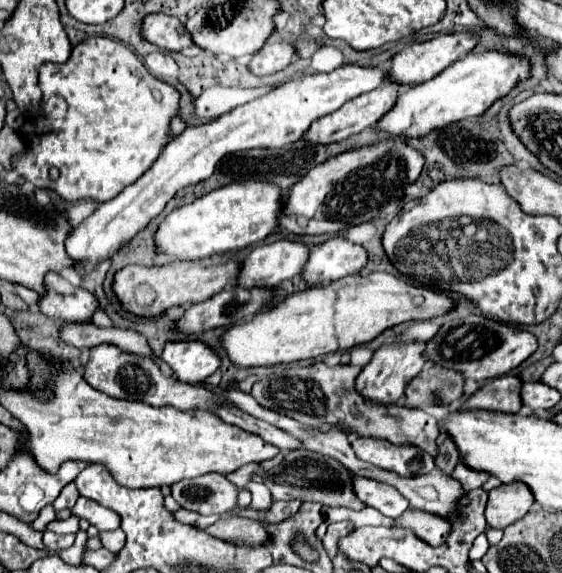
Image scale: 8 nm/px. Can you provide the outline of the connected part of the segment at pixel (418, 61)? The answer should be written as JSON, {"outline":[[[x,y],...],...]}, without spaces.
{"outline":[[[452,33],[452,35],[438,35],[434,39],[428,39],[426,43],[410,45],[390,59],[388,81],[396,83],[396,85],[424,83],[424,81],[436,77],[440,71],[444,71],[450,63],[454,63],[454,61],[462,59],[466,53],[470,53],[476,43],[478,43],[478,37],[472,33]]]}

